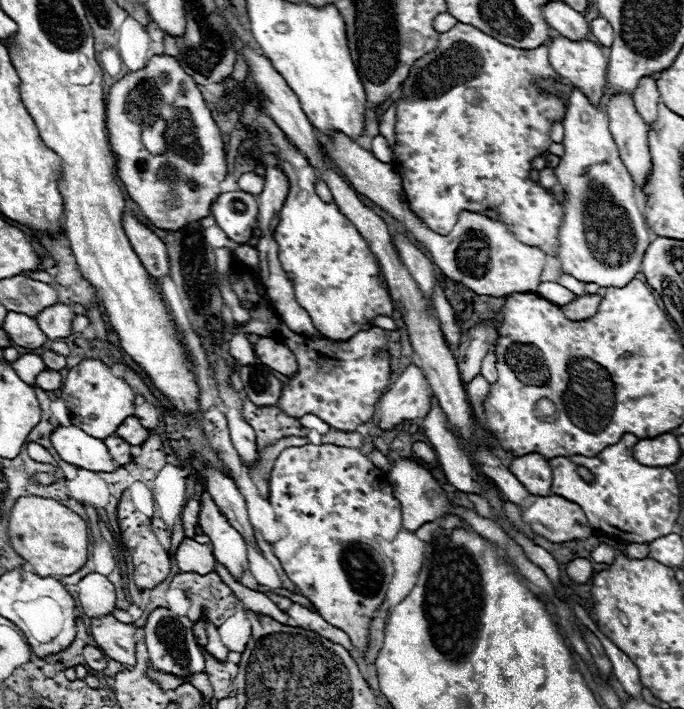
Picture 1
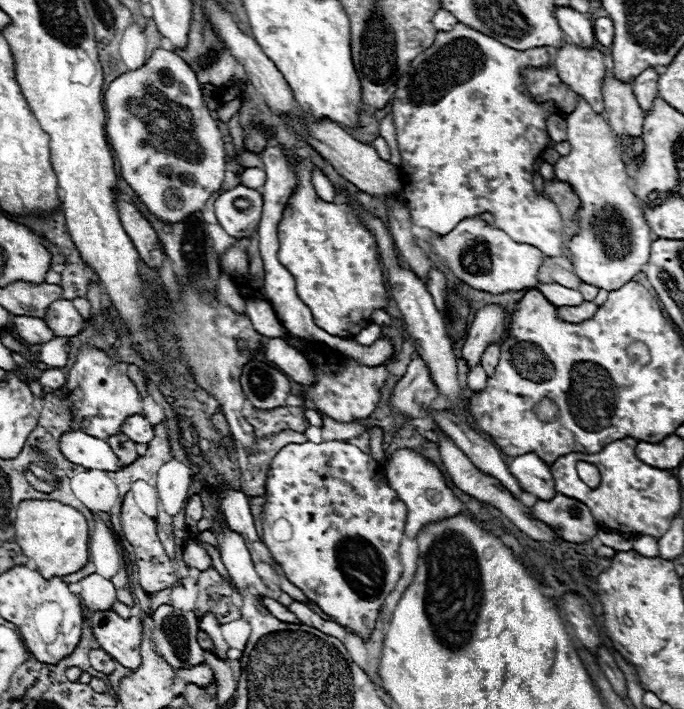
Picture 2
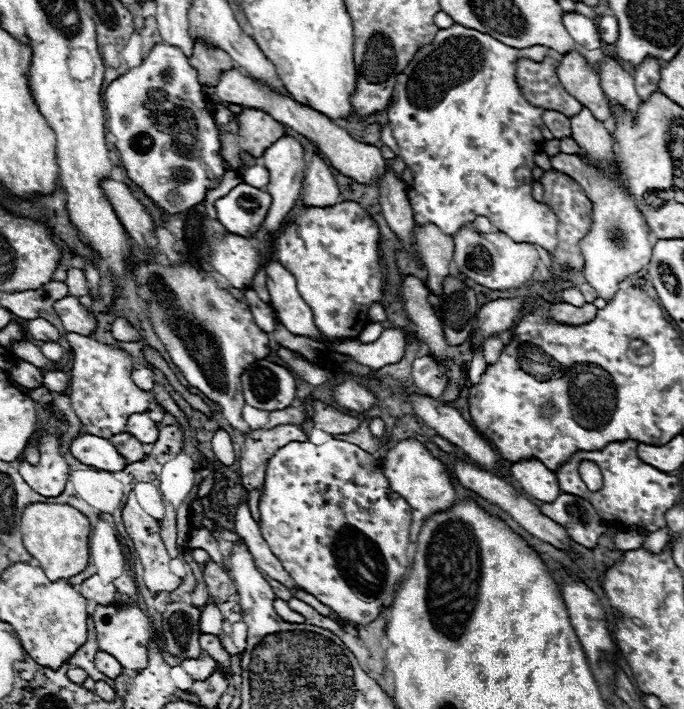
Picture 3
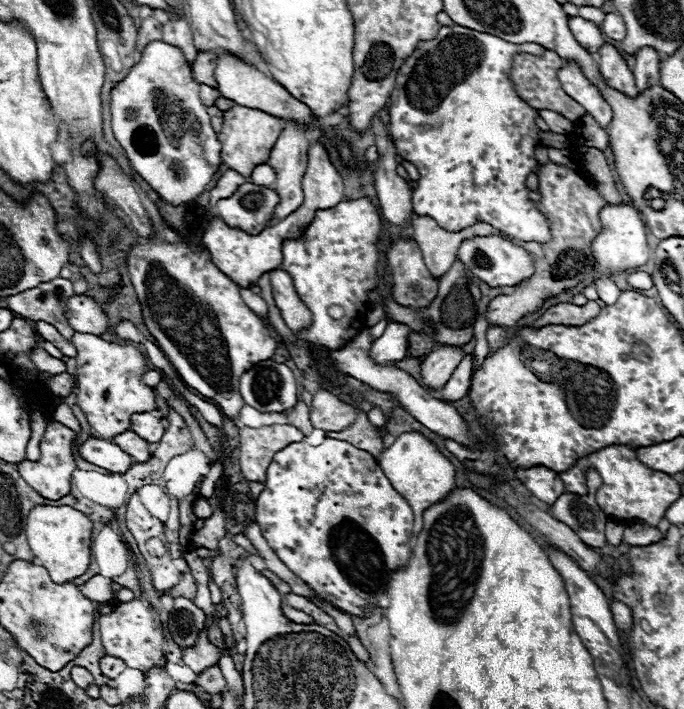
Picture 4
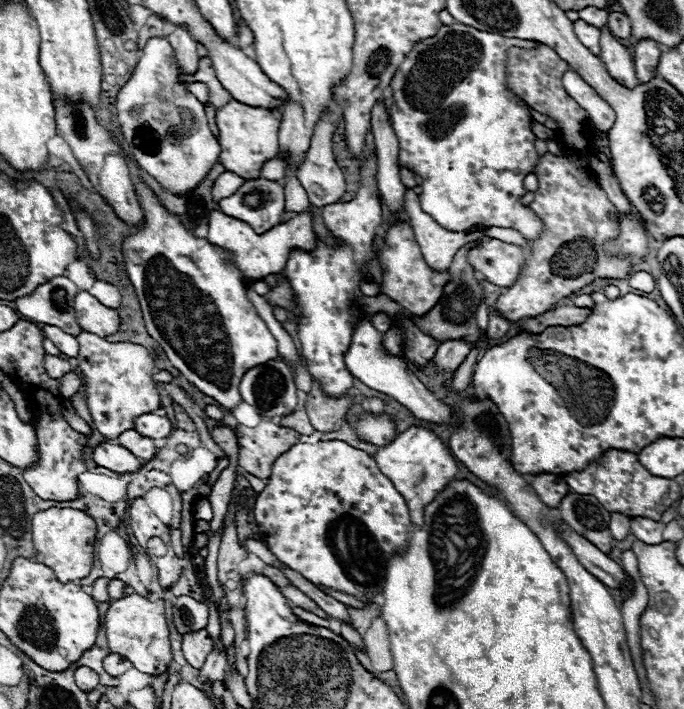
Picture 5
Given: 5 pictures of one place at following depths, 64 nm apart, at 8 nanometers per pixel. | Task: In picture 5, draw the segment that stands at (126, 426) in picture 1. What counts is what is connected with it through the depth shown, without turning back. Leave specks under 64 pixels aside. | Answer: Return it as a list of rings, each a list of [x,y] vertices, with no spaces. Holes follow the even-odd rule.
[[[144,414],[134,420],[134,430],[140,432],[142,436],[148,436],[152,440],[166,438],[172,430],[172,424],[166,416],[156,416],[156,414]]]

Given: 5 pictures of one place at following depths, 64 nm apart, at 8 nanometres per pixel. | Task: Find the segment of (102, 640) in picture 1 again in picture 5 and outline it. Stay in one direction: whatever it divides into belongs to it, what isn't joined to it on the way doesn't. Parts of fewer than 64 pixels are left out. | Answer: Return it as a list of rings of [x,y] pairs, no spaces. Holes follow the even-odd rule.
[[[138,594],[114,600],[110,602],[110,608],[104,616],[104,628],[106,628],[106,642],[112,654],[124,656],[128,662],[132,662],[134,668],[146,674],[162,674],[168,670],[172,662],[172,650],[162,600],[152,602]]]

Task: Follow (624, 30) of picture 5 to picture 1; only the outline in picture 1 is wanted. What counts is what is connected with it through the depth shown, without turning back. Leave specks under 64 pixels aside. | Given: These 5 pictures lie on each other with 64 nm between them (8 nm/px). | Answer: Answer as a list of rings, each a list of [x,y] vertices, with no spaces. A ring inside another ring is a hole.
[[[596,18],[590,22],[590,34],[600,46],[610,46],[612,44],[612,26],[604,18]]]

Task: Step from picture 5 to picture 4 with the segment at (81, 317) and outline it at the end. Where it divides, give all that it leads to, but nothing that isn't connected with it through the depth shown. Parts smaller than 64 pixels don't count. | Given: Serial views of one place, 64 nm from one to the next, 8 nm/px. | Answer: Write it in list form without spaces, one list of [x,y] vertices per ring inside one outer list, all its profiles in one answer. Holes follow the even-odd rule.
[[[86,294],[72,296],[68,300],[68,304],[66,304],[66,316],[68,316],[68,324],[72,324],[74,332],[88,332],[88,334],[100,336],[108,328],[106,314]]]

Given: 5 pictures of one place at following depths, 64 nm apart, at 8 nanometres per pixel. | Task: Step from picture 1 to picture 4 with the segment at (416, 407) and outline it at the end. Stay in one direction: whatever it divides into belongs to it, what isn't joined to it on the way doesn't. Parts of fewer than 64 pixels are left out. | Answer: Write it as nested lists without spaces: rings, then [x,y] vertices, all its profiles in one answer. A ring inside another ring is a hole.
[[[440,346],[438,350],[430,352],[428,356],[422,358],[422,364],[420,364],[422,384],[432,388],[434,392],[440,392],[462,358],[464,358],[464,352],[452,350],[452,346]]]

